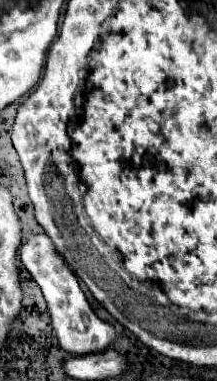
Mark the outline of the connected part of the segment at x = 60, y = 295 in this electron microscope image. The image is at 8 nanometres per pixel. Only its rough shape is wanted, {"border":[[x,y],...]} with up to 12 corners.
{"border":[[50,238],[19,257],[72,355],[100,353],[114,327],[96,317]]}

